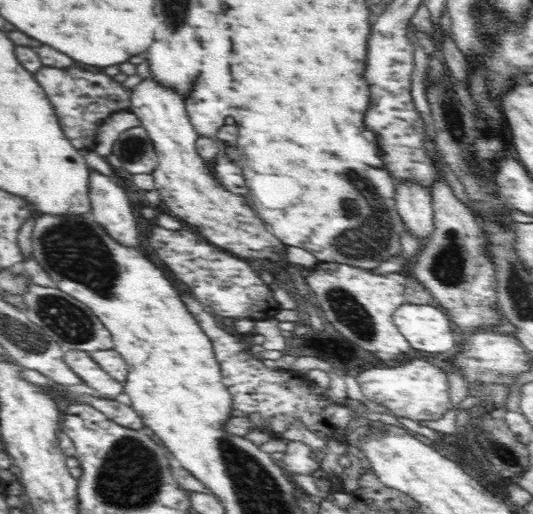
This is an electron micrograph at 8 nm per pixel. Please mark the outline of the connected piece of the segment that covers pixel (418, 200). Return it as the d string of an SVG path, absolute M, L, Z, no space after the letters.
M413 180L396 182L396 210L405 222L405 231L422 241L434 230L434 209L430 188Z

